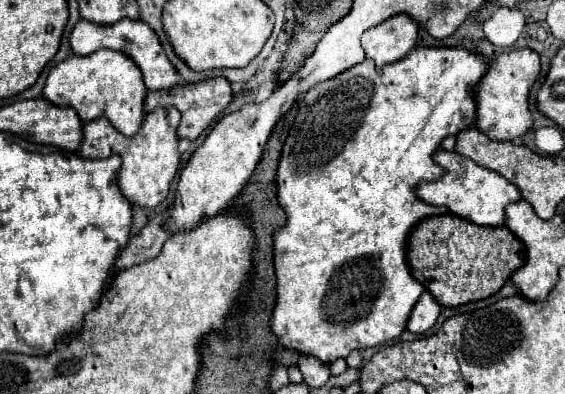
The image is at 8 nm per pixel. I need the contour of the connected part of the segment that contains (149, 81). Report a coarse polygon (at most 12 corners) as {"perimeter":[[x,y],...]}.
{"perimeter":[[79,20],[69,34],[79,56],[99,48],[127,54],[147,90],[181,76],[141,20],[109,26]]}

